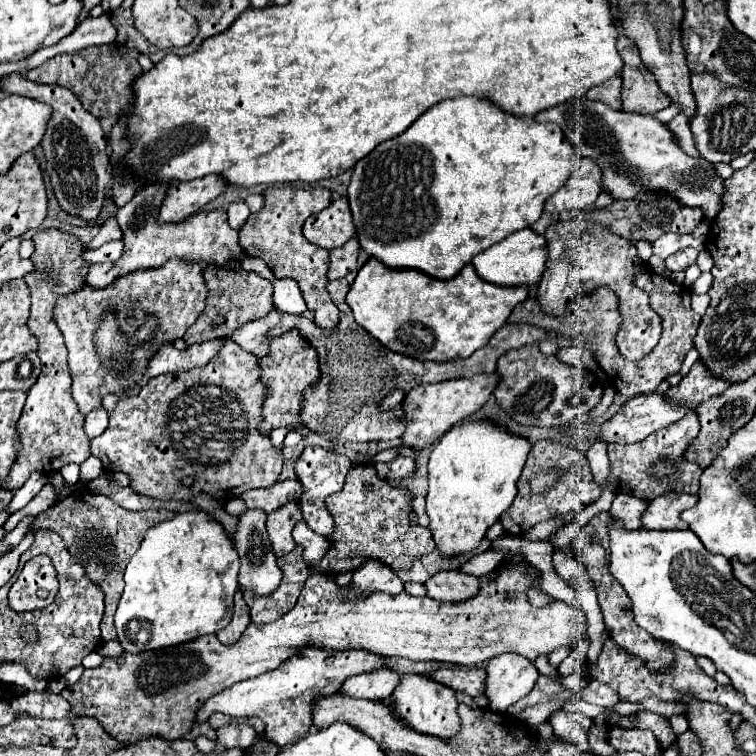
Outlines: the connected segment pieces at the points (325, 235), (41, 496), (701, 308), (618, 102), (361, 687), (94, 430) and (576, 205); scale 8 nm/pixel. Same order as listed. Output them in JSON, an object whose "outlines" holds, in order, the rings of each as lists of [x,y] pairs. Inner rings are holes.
{"outlines":[[[[346,197],[332,201],[324,211],[308,217],[302,233],[310,243],[328,251],[342,247],[348,239],[352,239],[356,235],[356,229]]],[[[47,483],[36,497],[34,497],[25,508],[17,511],[10,516],[10,519],[2,526],[6,533],[10,532],[16,525],[28,515],[38,515],[48,509],[57,495],[54,493],[54,486]]],[[[693,293],[691,295],[691,307],[695,313],[700,316],[704,315],[708,305],[710,304],[710,297],[708,294],[698,295]]],[[[616,75],[612,79],[608,79],[604,85],[598,85],[594,87],[594,101],[602,101],[606,105],[610,105],[612,109],[620,111],[622,109],[622,95],[620,95],[620,89],[622,89],[622,79]]],[[[380,667],[376,671],[360,673],[360,675],[346,679],[340,693],[376,701],[376,697],[390,697],[392,691],[398,687],[400,677],[402,675],[398,671],[388,669],[388,667]]],[[[102,407],[98,409],[98,415],[94,415],[94,413],[88,413],[88,415],[86,415],[86,425],[84,425],[84,429],[86,429],[86,435],[88,435],[90,439],[94,439],[96,435],[100,435],[106,425],[108,425],[108,413],[106,413]]],[[[582,157],[578,167],[568,177],[566,185],[546,201],[544,211],[554,215],[562,211],[586,209],[588,203],[596,201],[596,197],[600,195],[600,181],[602,181],[600,169],[594,165],[594,161]]]]}

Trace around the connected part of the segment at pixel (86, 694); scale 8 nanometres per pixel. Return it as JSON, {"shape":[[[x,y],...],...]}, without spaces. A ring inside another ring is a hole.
{"shape":[[[498,567],[494,573],[480,577],[480,593],[476,597],[462,603],[442,603],[430,597],[414,597],[406,591],[398,595],[376,591],[366,597],[360,591],[346,593],[332,577],[312,573],[292,611],[266,625],[250,623],[246,633],[242,633],[242,637],[234,645],[222,645],[216,635],[206,635],[160,651],[146,651],[136,655],[122,653],[120,657],[106,657],[102,665],[94,669],[84,669],[80,681],[68,685],[60,695],[70,703],[72,717],[96,719],[104,727],[104,731],[116,741],[134,743],[148,737],[162,737],[166,741],[174,741],[188,735],[190,727],[194,725],[194,713],[198,711],[198,705],[202,705],[202,701],[206,701],[214,693],[224,691],[226,687],[232,687],[238,681],[258,677],[266,671],[274,671],[280,663],[290,659],[294,651],[308,645],[332,651],[364,649],[368,653],[384,657],[396,655],[412,661],[444,661],[466,667],[488,661],[494,655],[502,653],[516,653],[534,661],[538,655],[552,653],[558,647],[572,647],[574,633],[582,631],[582,625],[586,623],[584,613],[578,613],[576,609],[558,599],[554,599],[548,607],[532,607],[526,599],[528,585],[528,575],[510,567]],[[506,591],[510,591],[510,599],[504,597]]]}

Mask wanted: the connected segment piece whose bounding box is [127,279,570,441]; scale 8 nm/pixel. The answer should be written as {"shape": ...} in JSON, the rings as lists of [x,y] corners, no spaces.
{"shape":[[[337,279],[329,281],[327,290],[340,312],[340,323],[336,329],[318,329],[314,323],[306,321],[304,317],[286,317],[274,309],[274,313],[268,313],[264,319],[257,319],[238,327],[224,339],[214,339],[204,345],[190,345],[186,351],[174,349],[174,345],[162,345],[158,353],[150,359],[146,367],[146,375],[142,381],[134,384],[127,391],[127,396],[137,395],[139,385],[143,386],[152,377],[162,373],[174,373],[182,369],[196,369],[208,365],[208,361],[220,351],[220,347],[226,341],[236,341],[244,351],[256,355],[256,357],[268,357],[270,339],[280,336],[292,328],[298,327],[300,334],[316,351],[318,351],[318,363],[320,363],[320,379],[318,385],[310,385],[302,393],[302,423],[310,431],[318,433],[318,437],[328,441],[378,441],[378,439],[396,439],[402,437],[406,429],[406,415],[404,409],[398,405],[390,411],[382,411],[380,403],[382,399],[394,391],[402,389],[408,393],[410,389],[422,385],[422,383],[438,383],[444,379],[456,379],[456,377],[472,377],[476,373],[492,373],[496,369],[496,361],[500,355],[514,347],[522,347],[526,343],[536,343],[542,339],[552,339],[560,347],[570,347],[570,337],[552,335],[532,325],[510,325],[506,323],[486,347],[478,349],[470,359],[452,359],[452,361],[418,361],[406,355],[398,355],[390,349],[386,349],[380,341],[376,341],[368,331],[364,331],[352,317],[350,307],[346,305],[344,297],[348,293],[348,281]]]}

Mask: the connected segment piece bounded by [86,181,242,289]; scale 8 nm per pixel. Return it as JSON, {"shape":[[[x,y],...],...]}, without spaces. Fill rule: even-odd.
{"shape":[[[154,181],[146,185],[130,203],[118,209],[116,219],[124,233],[122,241],[126,245],[120,263],[96,263],[90,265],[86,273],[86,285],[94,289],[108,287],[118,275],[128,275],[138,269],[154,269],[164,265],[172,257],[184,257],[188,261],[208,261],[212,265],[224,265],[230,259],[240,259],[242,249],[238,245],[238,231],[230,229],[228,215],[224,209],[212,209],[192,215],[180,223],[162,223],[156,219],[164,197],[168,195],[172,181]],[[120,265],[120,271],[118,271]]]}

